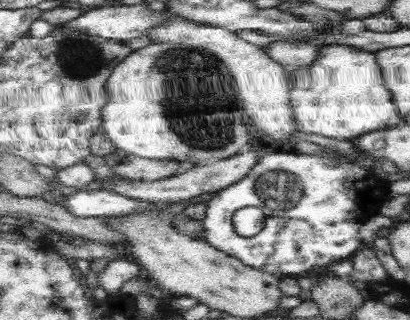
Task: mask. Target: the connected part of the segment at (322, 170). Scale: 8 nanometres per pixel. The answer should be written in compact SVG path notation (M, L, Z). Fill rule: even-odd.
M267 149L257 158L246 176L231 185L220 189L208 201L202 219L202 239L211 247L239 260L251 269L262 270L263 273L282 275L283 277L299 277L305 271L312 274L313 267L325 267L329 263L338 262L341 257L353 257L357 247L364 246L362 239L357 241L357 229L373 215L377 215L377 207L383 205L383 184L371 171L363 173L357 164L343 161L329 161L323 157L311 155L291 155L291 151ZM244 207L261 207L265 214L265 227L255 237L241 237L234 230L232 217L235 211Z

